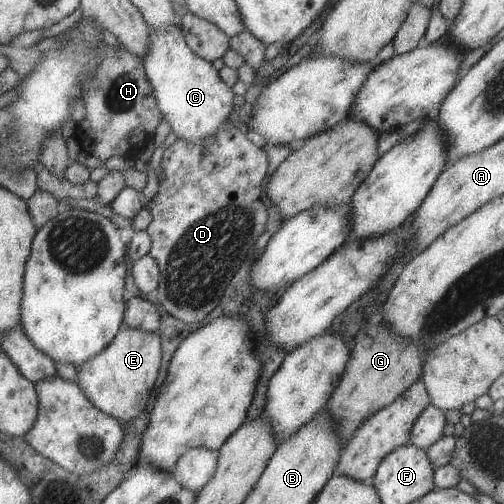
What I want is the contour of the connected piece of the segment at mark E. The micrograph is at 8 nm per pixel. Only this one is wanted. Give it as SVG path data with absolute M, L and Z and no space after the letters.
M139 296L127 299L116 335L97 354L75 368L78 387L95 408L119 422L137 416L147 402L148 391L157 376L161 346L159 345L159 313L155 306Z

